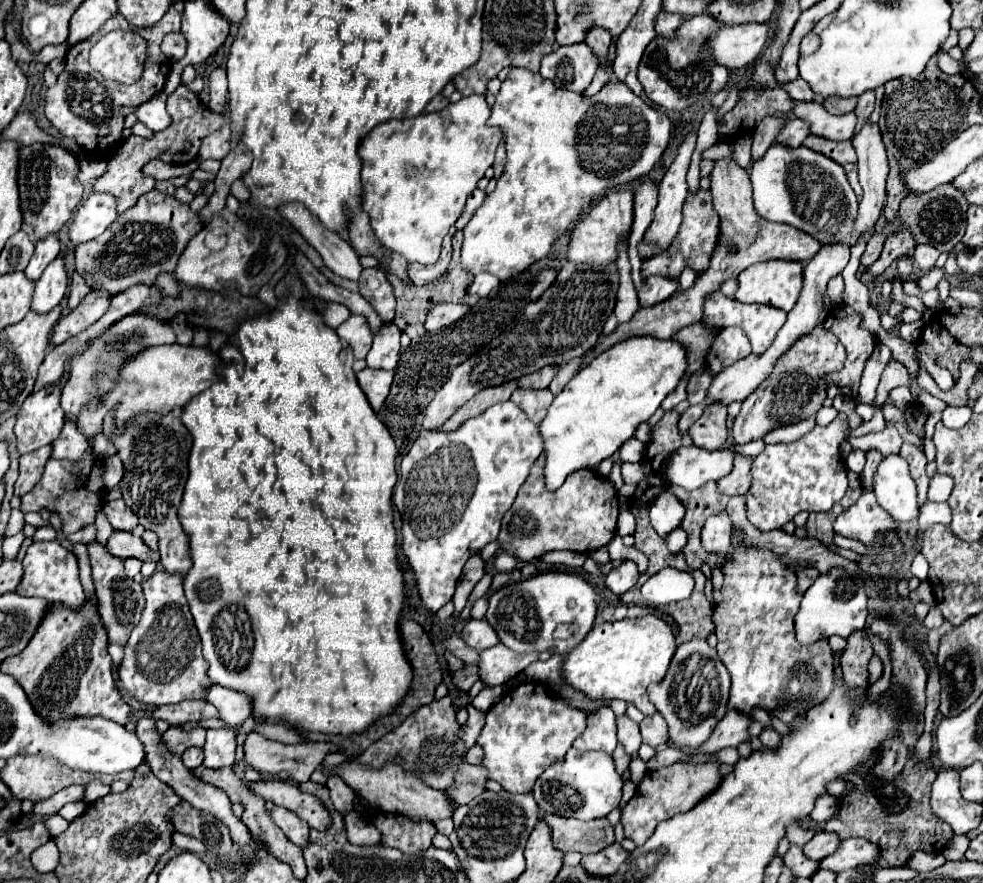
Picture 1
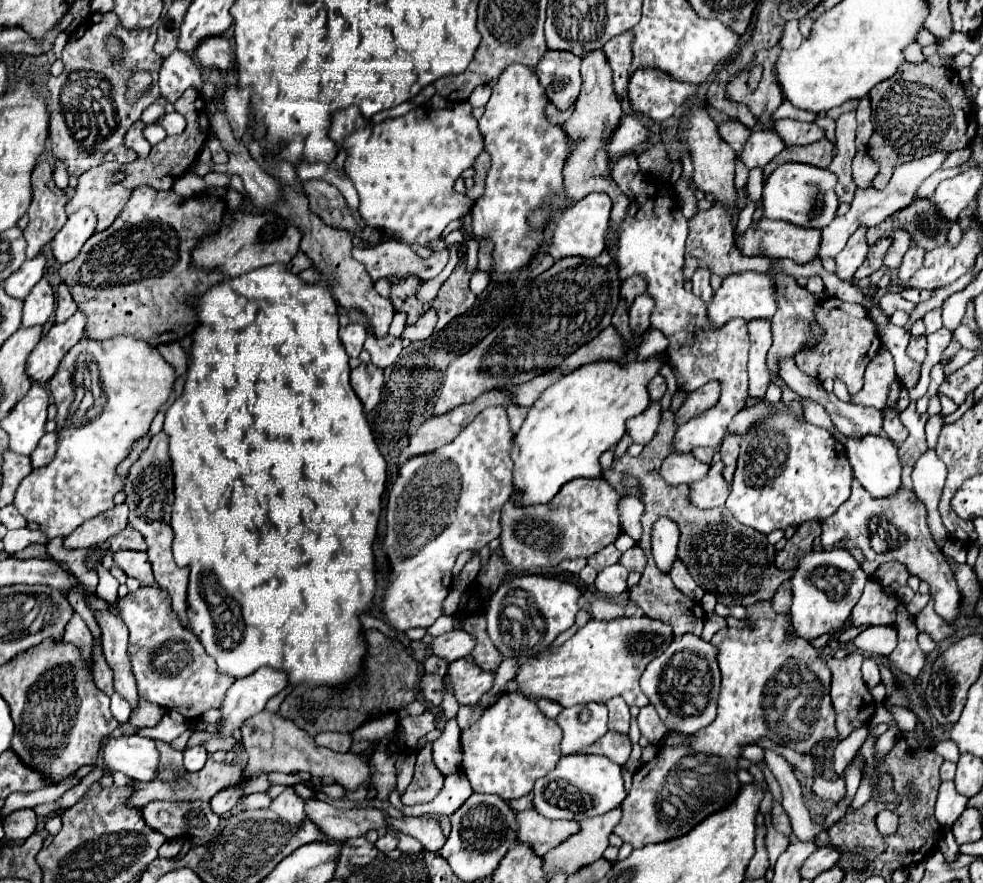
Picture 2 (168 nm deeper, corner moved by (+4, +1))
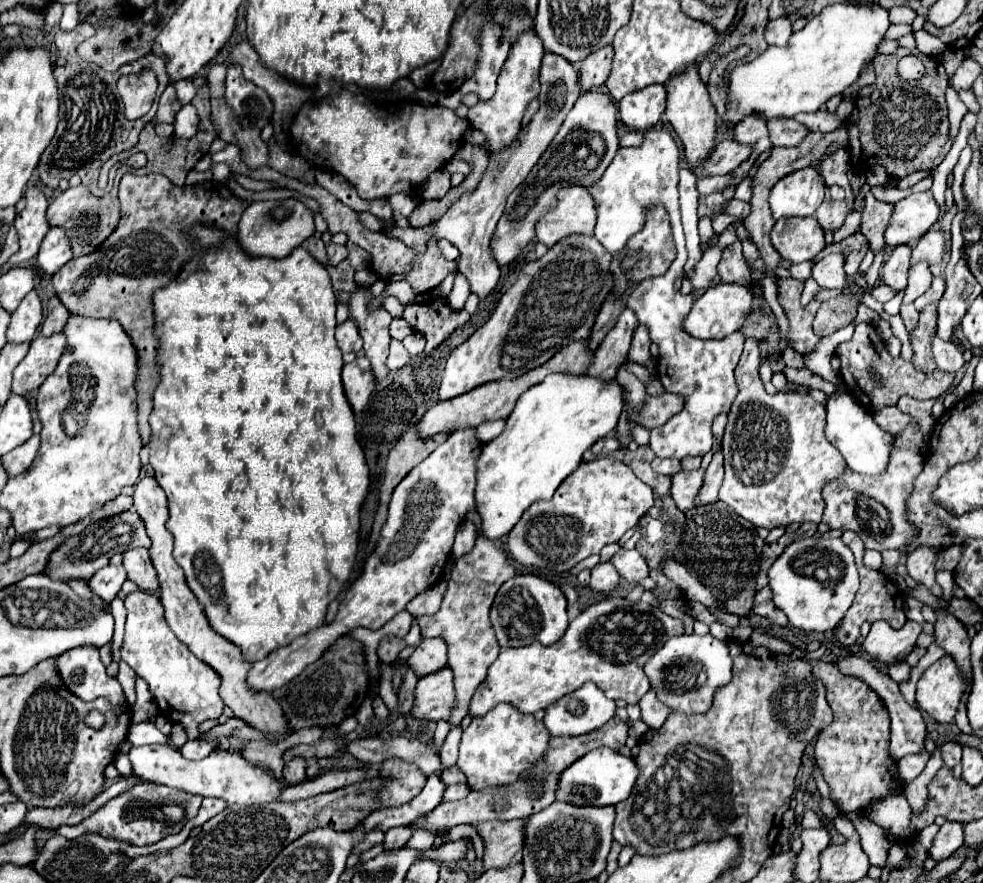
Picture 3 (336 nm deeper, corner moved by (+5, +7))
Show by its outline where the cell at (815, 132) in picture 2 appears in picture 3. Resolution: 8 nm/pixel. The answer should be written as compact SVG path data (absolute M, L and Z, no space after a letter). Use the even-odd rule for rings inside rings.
M773 119L767 123L773 147L793 147L805 139L809 129L795 119Z

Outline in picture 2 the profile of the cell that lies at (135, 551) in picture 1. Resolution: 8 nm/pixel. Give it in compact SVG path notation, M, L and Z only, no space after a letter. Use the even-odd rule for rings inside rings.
M116 551L114 553L114 563L126 571L128 577L140 579L142 585L154 585L154 575L152 575L152 565L148 561L148 555L142 551Z

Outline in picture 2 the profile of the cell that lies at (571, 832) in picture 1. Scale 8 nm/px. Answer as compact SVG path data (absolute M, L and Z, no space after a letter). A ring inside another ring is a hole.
M524 809L518 815L520 843L532 845L534 853L546 855L550 849L560 845L564 839L580 831L578 821L550 821L534 809Z

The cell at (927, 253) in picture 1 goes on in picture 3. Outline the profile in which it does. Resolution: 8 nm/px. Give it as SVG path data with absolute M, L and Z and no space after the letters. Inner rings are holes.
M907 245L895 247L881 267L881 281L889 285L895 293L903 291L907 287L907 271L909 271L909 261L911 261L911 249Z

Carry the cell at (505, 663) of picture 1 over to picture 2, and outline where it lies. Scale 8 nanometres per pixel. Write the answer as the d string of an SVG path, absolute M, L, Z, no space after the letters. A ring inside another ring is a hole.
M462 657L450 663L448 675L454 685L454 693L458 697L460 705L474 705L480 701L488 689L492 689L496 673L494 671L484 671L482 667L476 665L474 657Z

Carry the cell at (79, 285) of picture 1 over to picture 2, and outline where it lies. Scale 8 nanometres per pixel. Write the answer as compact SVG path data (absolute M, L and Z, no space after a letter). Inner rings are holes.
M62 283L62 285L58 287L58 299L56 299L56 323L62 323L62 321L66 321L68 317L72 317L76 309L78 309L78 307L76 307L72 295L70 295L70 289Z

